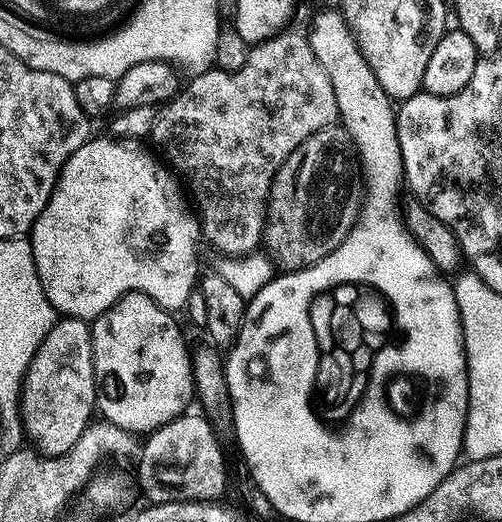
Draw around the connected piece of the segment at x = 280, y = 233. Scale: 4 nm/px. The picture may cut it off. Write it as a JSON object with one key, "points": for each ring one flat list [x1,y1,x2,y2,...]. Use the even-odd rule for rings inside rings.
{"points":[[332,124,324,130,318,130,316,134,306,138,275,173,275,180,271,185,271,200,267,204,266,249,288,271,317,264,317,260,329,256,329,252,333,252,333,248,340,246,349,236,349,232,359,221,364,201,365,173,351,134,341,124]]}

